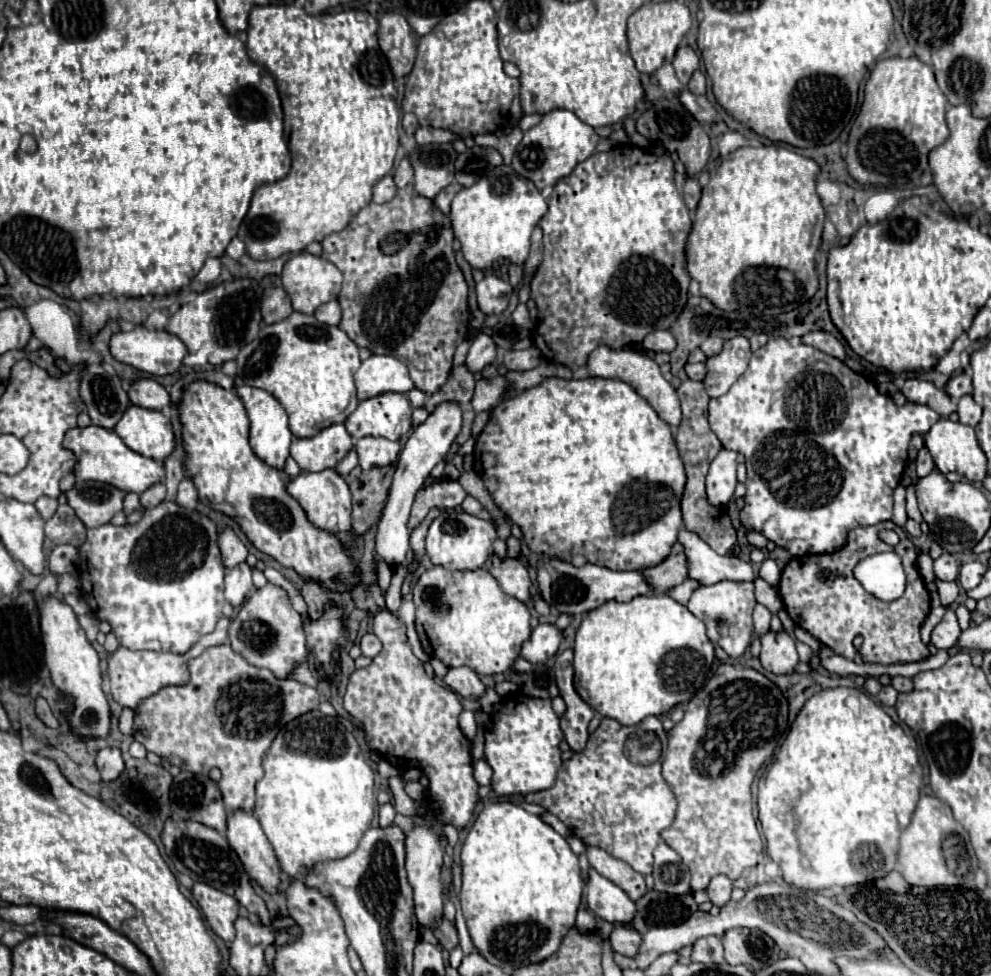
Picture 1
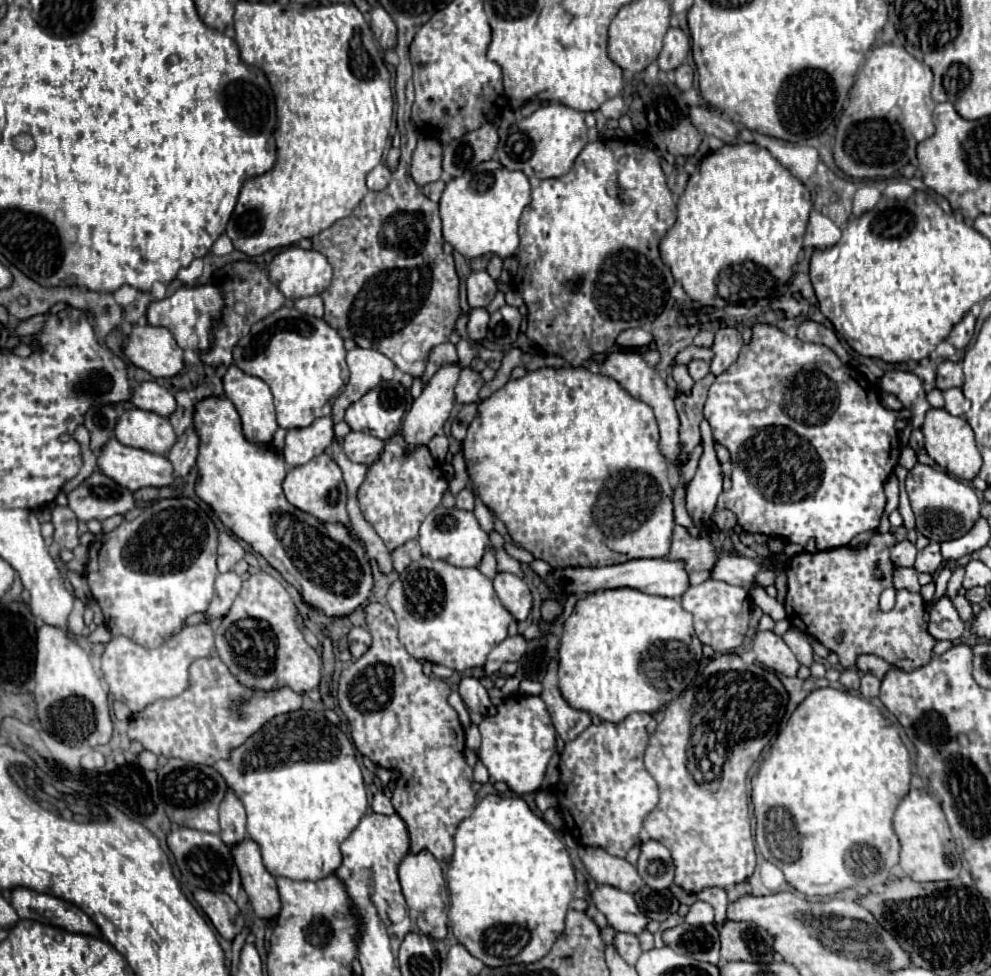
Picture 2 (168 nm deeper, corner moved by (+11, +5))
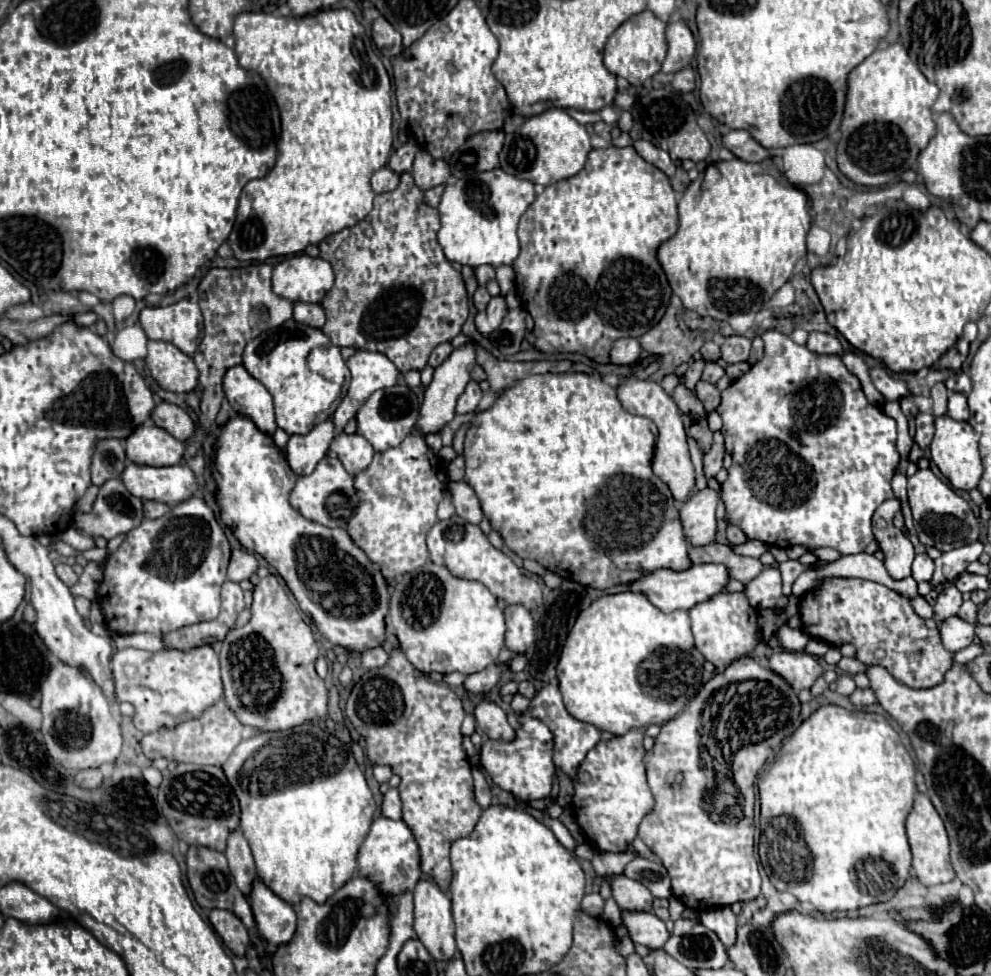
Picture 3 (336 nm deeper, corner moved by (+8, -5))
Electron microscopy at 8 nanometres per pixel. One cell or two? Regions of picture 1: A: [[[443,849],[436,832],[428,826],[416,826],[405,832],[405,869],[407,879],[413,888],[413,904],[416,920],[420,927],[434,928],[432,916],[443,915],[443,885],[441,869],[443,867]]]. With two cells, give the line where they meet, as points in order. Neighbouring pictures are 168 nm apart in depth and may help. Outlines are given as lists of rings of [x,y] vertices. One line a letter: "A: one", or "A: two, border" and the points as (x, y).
A: one

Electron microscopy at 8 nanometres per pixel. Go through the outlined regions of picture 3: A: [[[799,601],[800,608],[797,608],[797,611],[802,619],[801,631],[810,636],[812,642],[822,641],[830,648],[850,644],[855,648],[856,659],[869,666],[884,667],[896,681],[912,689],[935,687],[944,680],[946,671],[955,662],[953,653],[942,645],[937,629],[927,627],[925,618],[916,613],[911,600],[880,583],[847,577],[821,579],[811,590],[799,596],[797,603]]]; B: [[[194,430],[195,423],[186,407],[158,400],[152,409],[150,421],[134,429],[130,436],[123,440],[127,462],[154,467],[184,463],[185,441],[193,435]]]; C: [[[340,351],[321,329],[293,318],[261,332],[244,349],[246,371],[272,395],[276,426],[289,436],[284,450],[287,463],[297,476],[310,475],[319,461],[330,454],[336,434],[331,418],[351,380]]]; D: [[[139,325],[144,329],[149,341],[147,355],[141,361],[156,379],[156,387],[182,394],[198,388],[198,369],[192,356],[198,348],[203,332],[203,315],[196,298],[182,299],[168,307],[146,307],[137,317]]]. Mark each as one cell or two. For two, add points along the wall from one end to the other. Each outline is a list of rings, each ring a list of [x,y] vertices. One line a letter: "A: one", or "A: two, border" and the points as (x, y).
A: one
B: two, border (149, 421), (164, 428), (184, 442)
C: two, border (330, 420), (327, 419), (319, 422), (304, 434), (292, 434), (289, 436)
D: two, border (149, 340), (166, 340), (191, 356)

